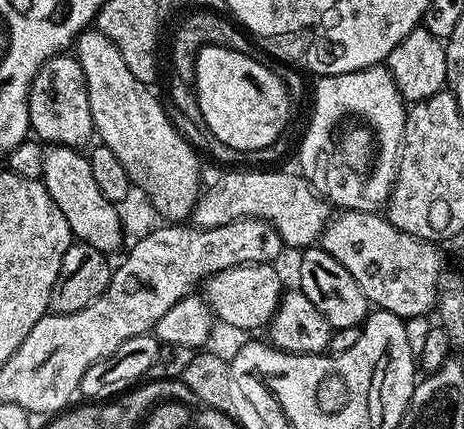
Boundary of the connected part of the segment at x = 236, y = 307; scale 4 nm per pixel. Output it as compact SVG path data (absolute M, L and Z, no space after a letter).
M245 264L211 276L204 284L204 299L211 313L230 328L265 329L284 295L282 276L276 269L274 264Z

